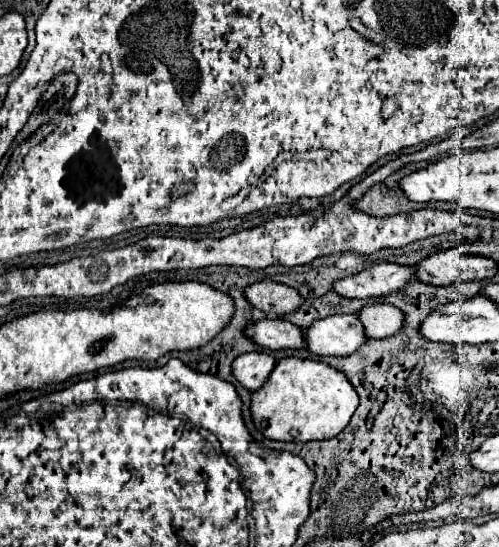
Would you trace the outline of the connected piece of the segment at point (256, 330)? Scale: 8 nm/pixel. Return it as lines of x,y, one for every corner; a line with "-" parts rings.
266,318
256,324
250,324
246,334
256,344
270,350
284,350
284,348
308,350
308,346
304,346
304,328
294,326
282,318

